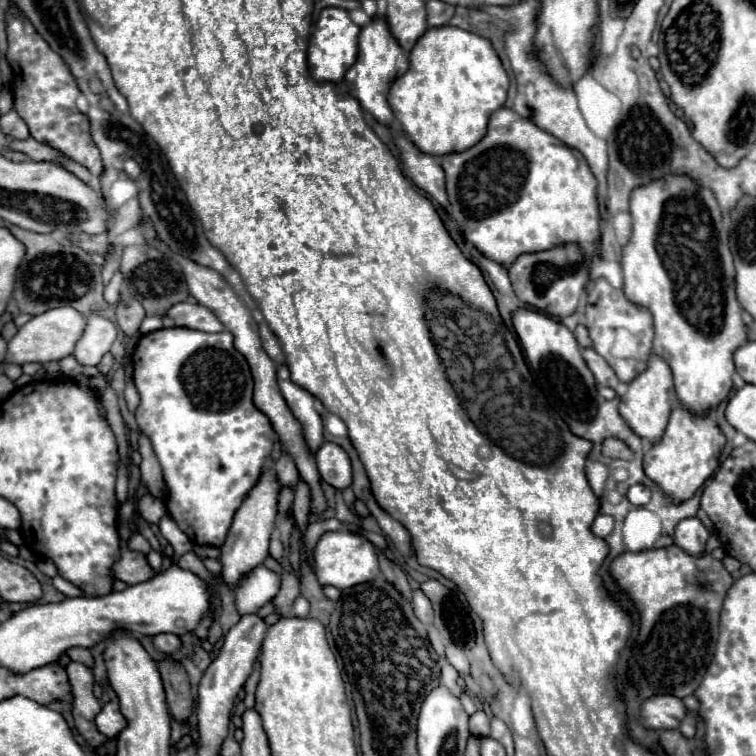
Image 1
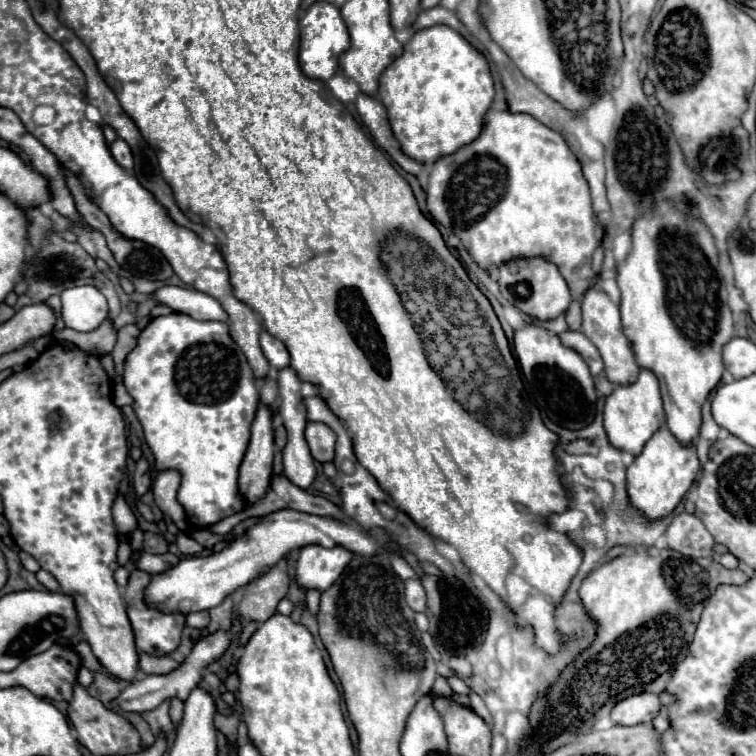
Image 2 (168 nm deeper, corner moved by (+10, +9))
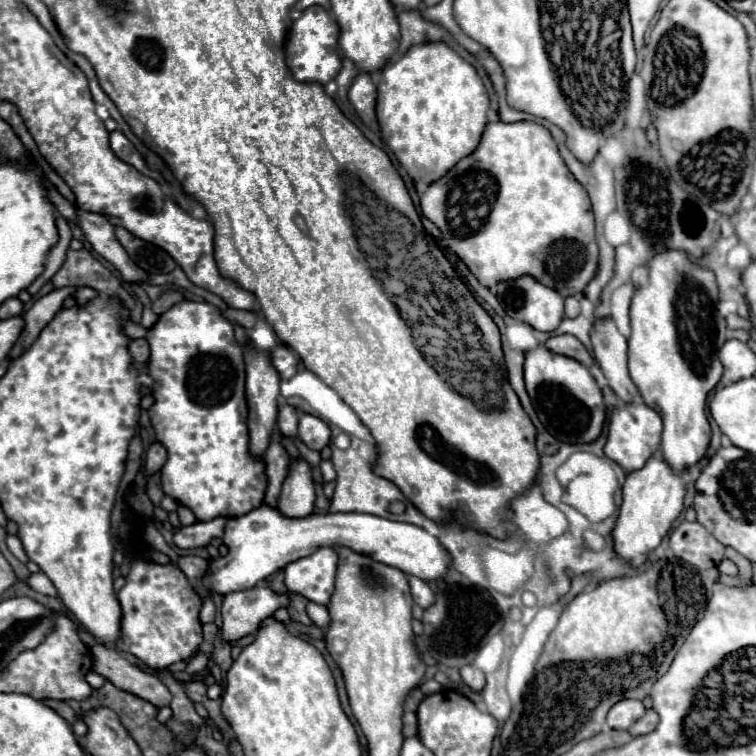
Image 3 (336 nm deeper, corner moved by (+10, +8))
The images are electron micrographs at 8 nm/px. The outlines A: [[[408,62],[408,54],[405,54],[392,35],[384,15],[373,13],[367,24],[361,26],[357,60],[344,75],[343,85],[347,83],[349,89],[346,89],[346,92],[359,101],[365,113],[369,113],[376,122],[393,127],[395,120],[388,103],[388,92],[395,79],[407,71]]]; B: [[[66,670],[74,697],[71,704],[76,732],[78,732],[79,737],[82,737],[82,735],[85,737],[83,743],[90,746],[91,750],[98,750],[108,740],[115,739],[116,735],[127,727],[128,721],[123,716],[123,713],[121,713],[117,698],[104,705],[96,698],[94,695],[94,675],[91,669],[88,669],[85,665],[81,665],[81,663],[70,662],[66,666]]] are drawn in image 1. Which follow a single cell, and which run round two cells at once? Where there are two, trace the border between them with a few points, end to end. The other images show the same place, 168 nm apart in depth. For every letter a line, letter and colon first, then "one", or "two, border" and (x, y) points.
A: one
B: two, border (103, 705), (96, 714), (94, 722), (95, 726), (108, 739)

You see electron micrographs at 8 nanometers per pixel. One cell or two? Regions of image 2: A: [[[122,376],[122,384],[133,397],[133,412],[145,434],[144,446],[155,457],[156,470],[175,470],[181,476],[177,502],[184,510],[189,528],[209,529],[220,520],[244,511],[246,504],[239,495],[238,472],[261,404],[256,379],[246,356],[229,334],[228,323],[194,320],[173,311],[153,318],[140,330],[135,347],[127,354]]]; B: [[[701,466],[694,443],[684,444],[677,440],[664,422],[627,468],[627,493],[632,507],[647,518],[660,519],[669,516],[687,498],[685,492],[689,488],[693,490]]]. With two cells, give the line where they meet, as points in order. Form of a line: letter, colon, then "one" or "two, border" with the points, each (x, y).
A: one
B: one

